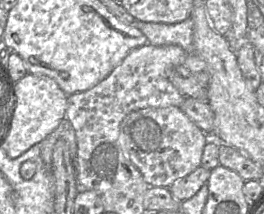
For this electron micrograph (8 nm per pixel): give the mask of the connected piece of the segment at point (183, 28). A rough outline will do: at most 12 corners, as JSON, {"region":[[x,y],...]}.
{"region":[[191,18],[134,26],[151,45],[178,45],[194,53]]}

